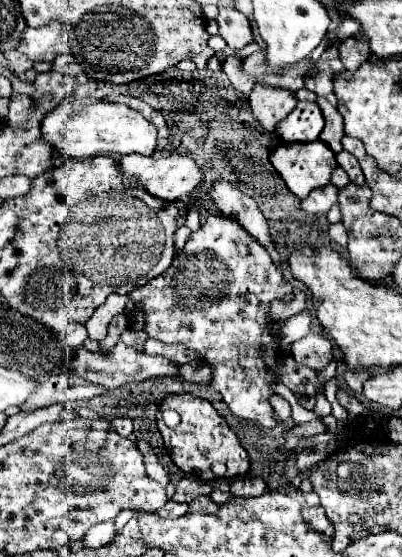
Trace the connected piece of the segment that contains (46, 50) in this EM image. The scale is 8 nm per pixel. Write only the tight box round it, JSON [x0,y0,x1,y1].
[20,21,68,61]

